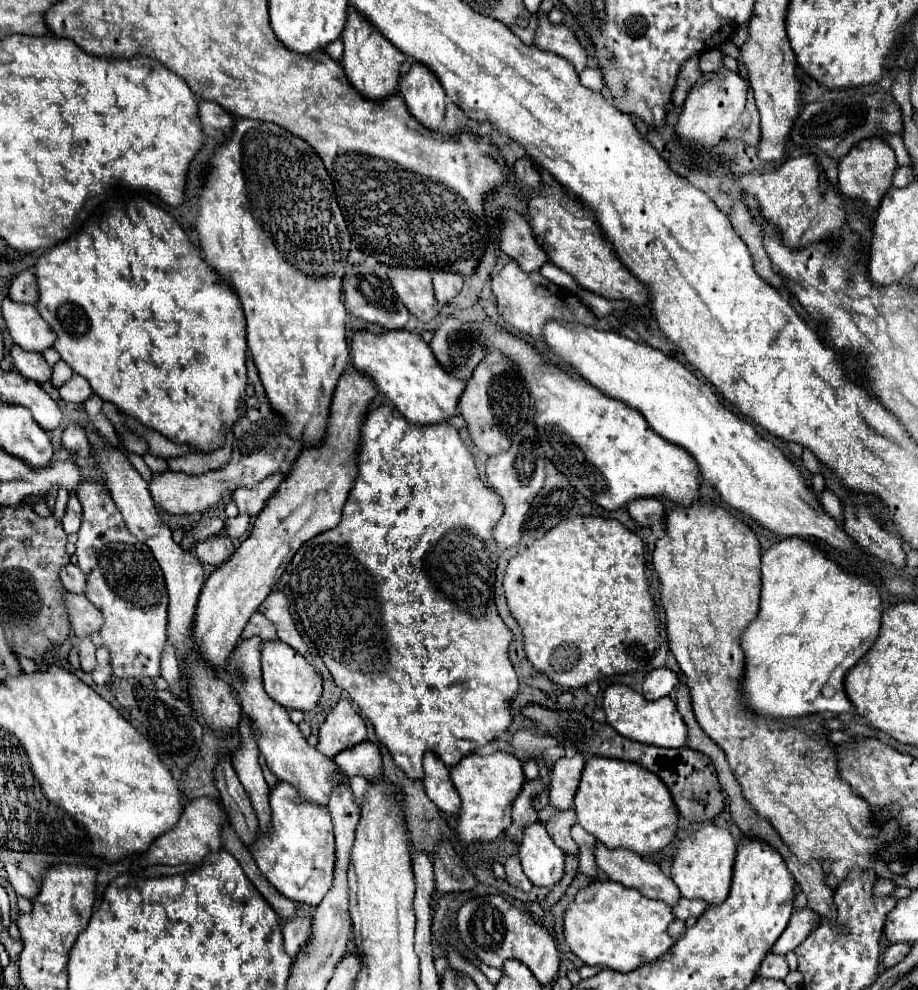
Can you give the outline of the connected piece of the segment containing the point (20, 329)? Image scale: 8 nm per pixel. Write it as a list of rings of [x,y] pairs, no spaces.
[[[6,299],[2,301],[2,315],[14,343],[22,349],[42,353],[54,345],[54,333],[34,305]]]

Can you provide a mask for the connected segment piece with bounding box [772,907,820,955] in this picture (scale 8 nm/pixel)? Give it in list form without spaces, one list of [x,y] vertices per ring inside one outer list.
[[[808,907],[794,911],[788,927],[784,929],[784,933],[774,943],[772,953],[786,955],[788,951],[796,949],[812,933],[812,929],[816,929],[818,925],[820,925],[820,915],[814,913],[814,911],[810,911]]]

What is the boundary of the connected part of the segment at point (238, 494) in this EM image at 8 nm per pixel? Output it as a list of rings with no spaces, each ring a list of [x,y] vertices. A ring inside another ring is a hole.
[[[274,473],[274,475],[266,477],[264,481],[256,483],[254,487],[238,487],[232,493],[232,499],[238,505],[240,513],[250,513],[254,517],[264,509],[268,497],[278,489],[278,485],[282,481],[284,481],[284,475],[282,473]]]

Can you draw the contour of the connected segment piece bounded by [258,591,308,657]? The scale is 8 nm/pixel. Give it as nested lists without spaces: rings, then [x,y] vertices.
[[[272,591],[270,597],[266,597],[266,601],[258,607],[258,611],[262,615],[266,615],[278,629],[278,639],[288,643],[292,649],[296,649],[298,653],[302,653],[304,657],[308,657],[308,645],[304,643],[302,635],[296,629],[296,621],[290,613],[288,607],[288,599],[284,593],[280,591]]]

